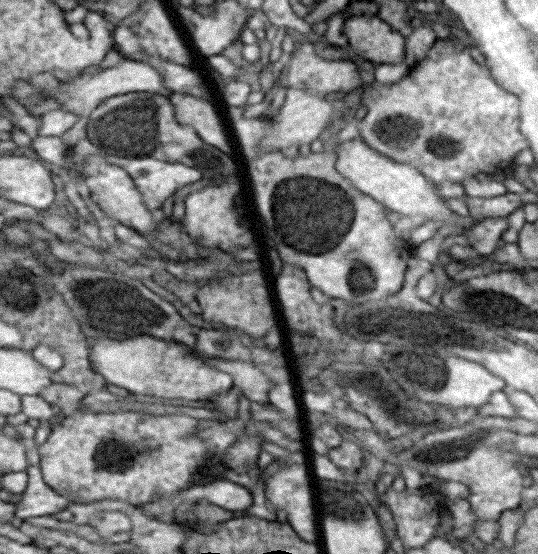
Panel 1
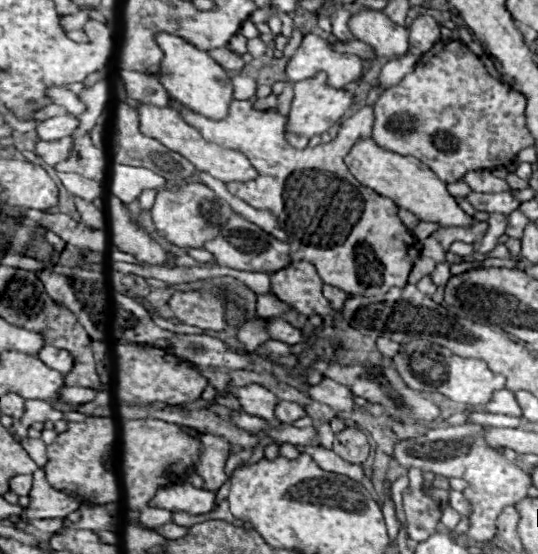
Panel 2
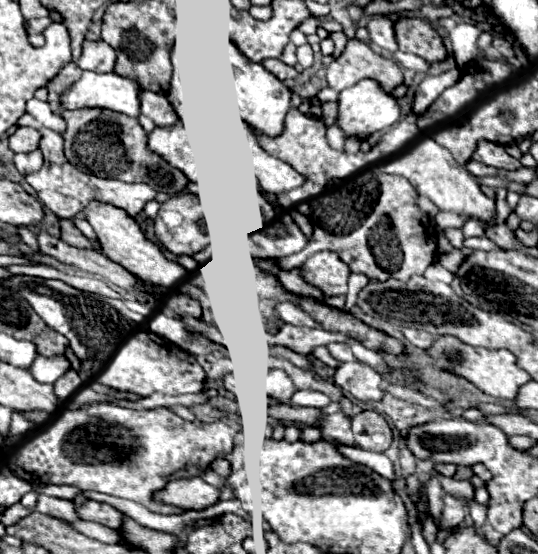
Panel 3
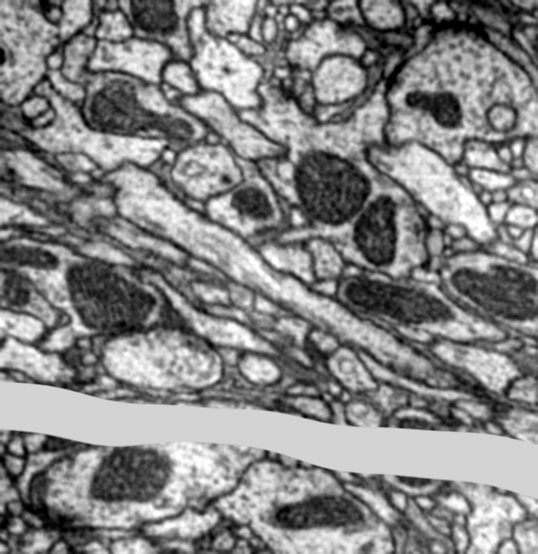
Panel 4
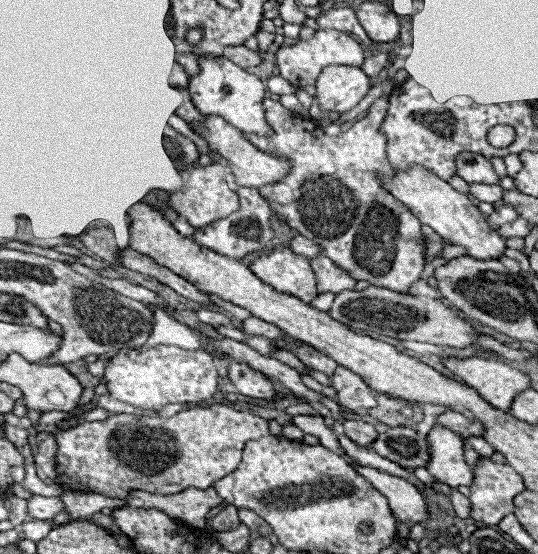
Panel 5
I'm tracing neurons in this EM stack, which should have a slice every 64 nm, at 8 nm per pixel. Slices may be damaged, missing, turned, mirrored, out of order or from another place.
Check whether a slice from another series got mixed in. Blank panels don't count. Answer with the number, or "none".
none

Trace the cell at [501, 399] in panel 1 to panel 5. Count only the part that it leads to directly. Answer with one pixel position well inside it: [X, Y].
[529, 406]

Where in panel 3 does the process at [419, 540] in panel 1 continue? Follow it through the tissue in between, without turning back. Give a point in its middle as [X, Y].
[453, 513]

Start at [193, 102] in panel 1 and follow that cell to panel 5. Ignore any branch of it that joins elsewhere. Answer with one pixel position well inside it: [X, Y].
[253, 168]

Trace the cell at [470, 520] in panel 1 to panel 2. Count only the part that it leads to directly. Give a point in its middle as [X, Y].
[457, 502]

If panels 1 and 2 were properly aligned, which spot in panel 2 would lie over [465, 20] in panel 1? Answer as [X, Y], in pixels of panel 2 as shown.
[469, 18]

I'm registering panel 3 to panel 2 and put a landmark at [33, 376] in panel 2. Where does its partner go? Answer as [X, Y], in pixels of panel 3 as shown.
[18, 387]

